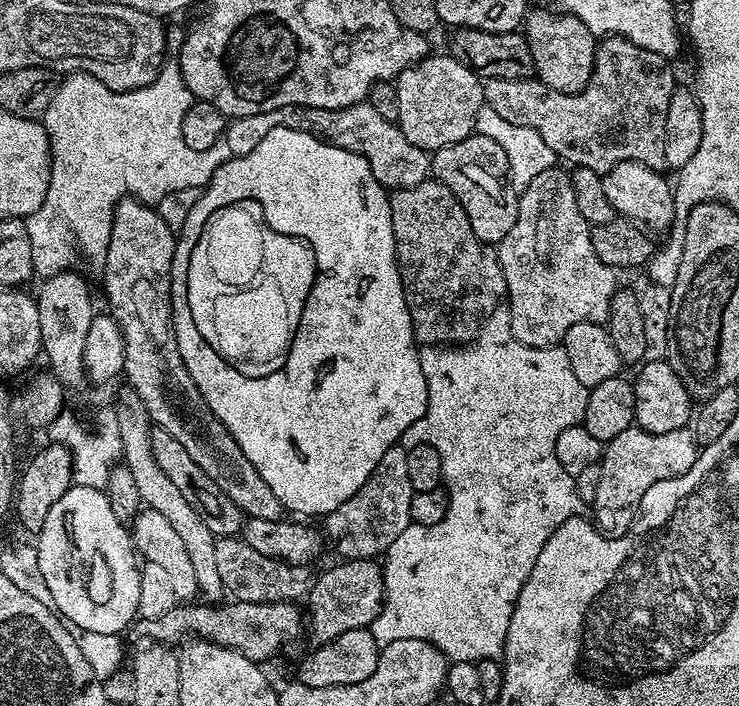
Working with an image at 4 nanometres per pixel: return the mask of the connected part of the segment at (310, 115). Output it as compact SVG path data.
M355 104L349 108L338 110L322 110L321 108L303 108L302 106L282 106L278 110L266 110L262 114L238 116L227 121L222 142L230 146L233 156L250 154L266 134L275 128L289 128L316 136L326 144L333 144L342 150L350 150L368 160L374 178L382 187L395 190L418 186L418 182L429 179L430 156L423 152L414 142L406 139L399 124L382 118L378 110L369 104Z

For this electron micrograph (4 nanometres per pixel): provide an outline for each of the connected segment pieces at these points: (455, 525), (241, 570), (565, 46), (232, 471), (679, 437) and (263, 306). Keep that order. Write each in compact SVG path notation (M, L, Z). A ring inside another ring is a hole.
M501 306L494 309L488 319L480 325L480 331L477 332L474 342L469 342L463 346L424 346L419 349L422 374L426 378L428 405L426 406L426 414L422 414L422 418L418 422L414 422L414 426L410 426L410 430L406 430L403 443L408 448L413 448L419 444L429 444L434 446L434 450L438 450L438 458L442 458L443 487L448 493L448 509L446 510L446 518L442 518L442 522L438 522L438 526L427 528L418 524L408 527L402 534L398 535L398 538L395 538L394 542L390 543L387 553L383 557L384 605L378 614L378 618L374 618L374 622L370 626L374 638L382 646L390 642L398 642L402 638L418 638L419 640L429 640L438 651L444 653L452 662L458 660L500 660L504 654L506 634L510 630L510 614L514 614L518 594L522 590L526 578L530 578L530 572L522 572L518 566L516 568L508 566L510 562L512 564L518 562L518 558L510 560L510 554L516 554L516 550L512 550L512 546L518 546L520 530L524 530L528 526L528 516L532 516L534 510L544 510L546 506L554 506L554 502L558 502L558 498L564 496L562 494L564 488L578 486L573 476L569 472L564 472L558 462L556 439L558 434L562 434L562 430L583 421L588 392L582 386L582 382L578 382L570 371L563 373L564 392L552 392L553 349L528 348L525 344L520 344L517 340L512 339L511 335L508 334L503 334L504 336L500 336L496 340L496 328L507 330L509 326L508 309ZM512 388L516 392L522 391L523 388L528 392L532 392L532 401L529 404L522 405L521 408L514 409L513 412Z
M225 536L217 539L214 551L218 561L218 574L221 575L224 583L224 591L236 600L263 604L277 604L283 600L300 602L312 589L314 572L311 567L288 564L285 560L275 560L268 558L266 554L258 554L258 550L254 550L254 546L250 546L243 538Z
M544 8L529 11L522 25L522 35L528 39L530 54L534 54L535 79L550 86L550 90L558 90L558 94L578 94L586 90L594 74L598 40L578 18L563 10L555 11L547 12Z
M125 198L117 204L102 275L104 292L108 295L107 311L118 322L126 342L123 379L128 379L125 380L127 387L133 388L138 398L142 398L153 425L166 430L166 434L174 434L174 438L178 438L178 442L182 442L183 448L190 453L190 458L194 458L194 462L206 470L209 478L240 507L245 517L279 520L282 507L278 498L274 498L274 490L266 486L262 474L258 474L246 454L242 454L238 442L224 424L216 419L215 414L208 410L208 403L202 398L198 386L194 386L194 378L190 378L190 370L186 370L182 362L176 331L172 325L172 259L176 253L176 241L173 228L162 222L159 211L153 205L144 204L135 198Z
M633 426L622 430L618 438L607 441L595 473L596 497L590 500L590 512L597 529L609 538L625 536L638 515L642 494L646 494L654 482L678 478L690 470L697 455L696 434L691 427L670 430L670 434L650 434Z
M243 200L219 208L206 222L199 248L192 258L192 312L196 312L196 324L200 324L198 330L204 337L213 340L220 355L235 364L242 374L273 372L276 364L284 360L284 348L288 348L288 337L292 335L294 320L291 315L284 316L284 304L301 304L308 283L313 279L311 248L303 240L273 230L260 211L257 200ZM220 252L224 252L224 264L216 261Z

